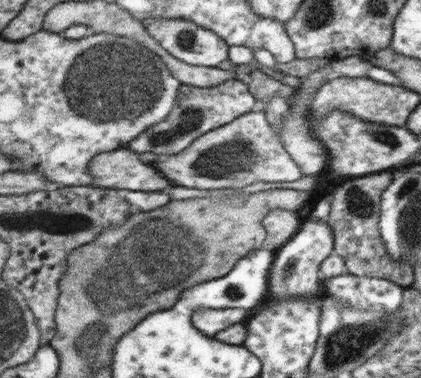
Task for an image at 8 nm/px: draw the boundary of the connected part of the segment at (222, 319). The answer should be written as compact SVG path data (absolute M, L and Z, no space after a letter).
M202 308L193 311L191 319L200 331L214 337L236 323L246 322L249 316L249 312L244 308Z

